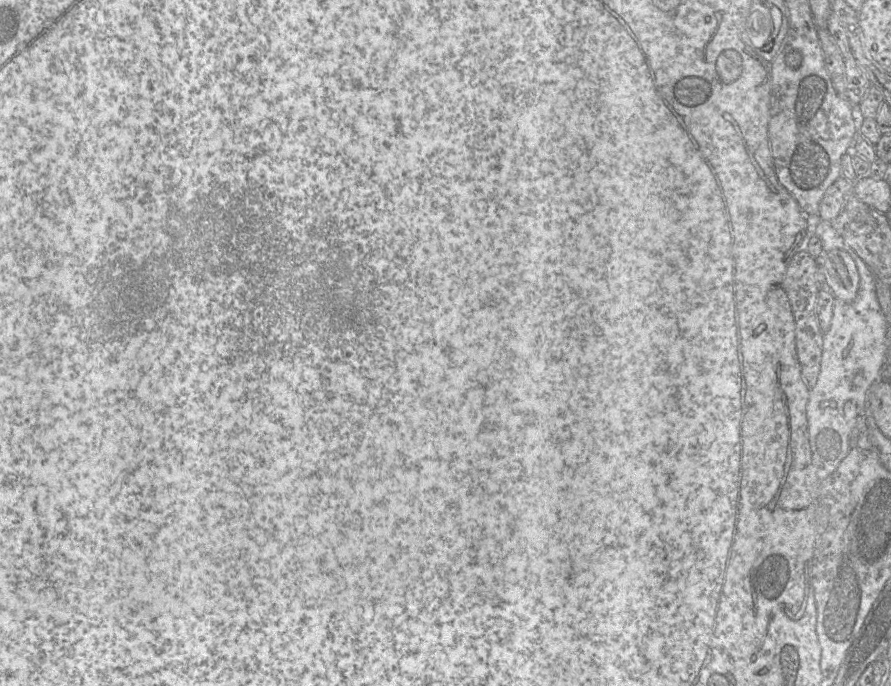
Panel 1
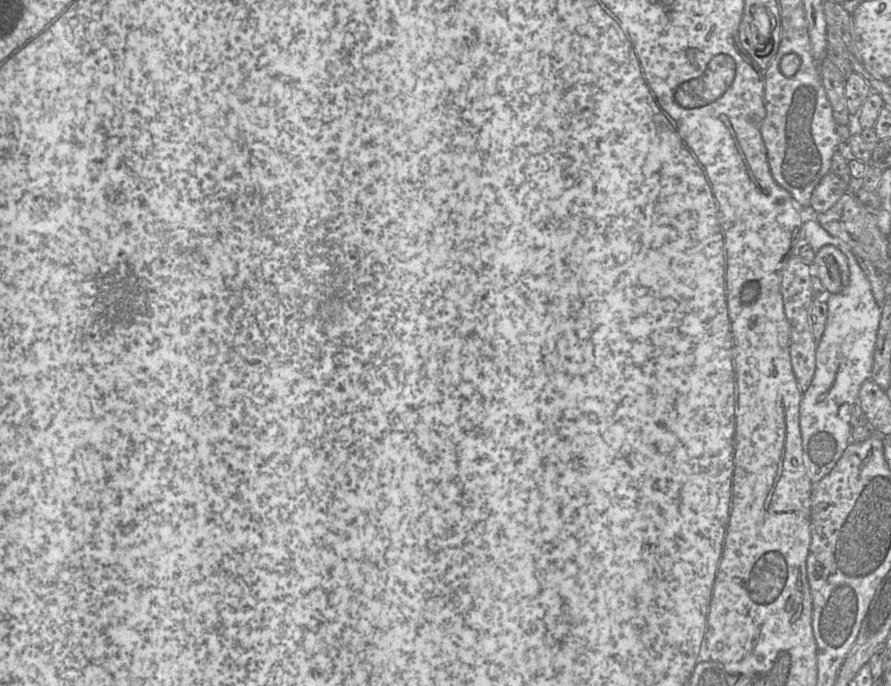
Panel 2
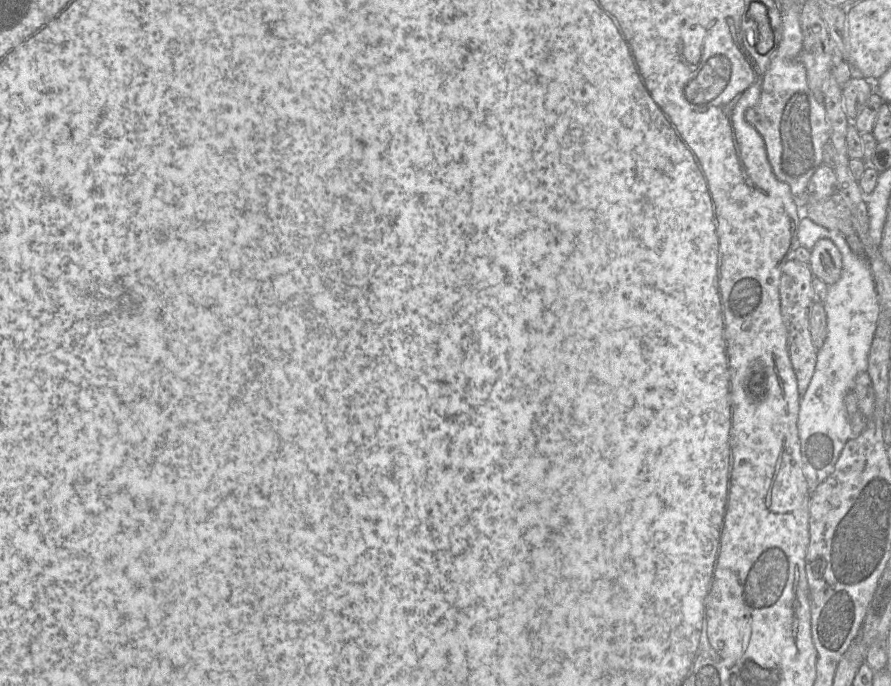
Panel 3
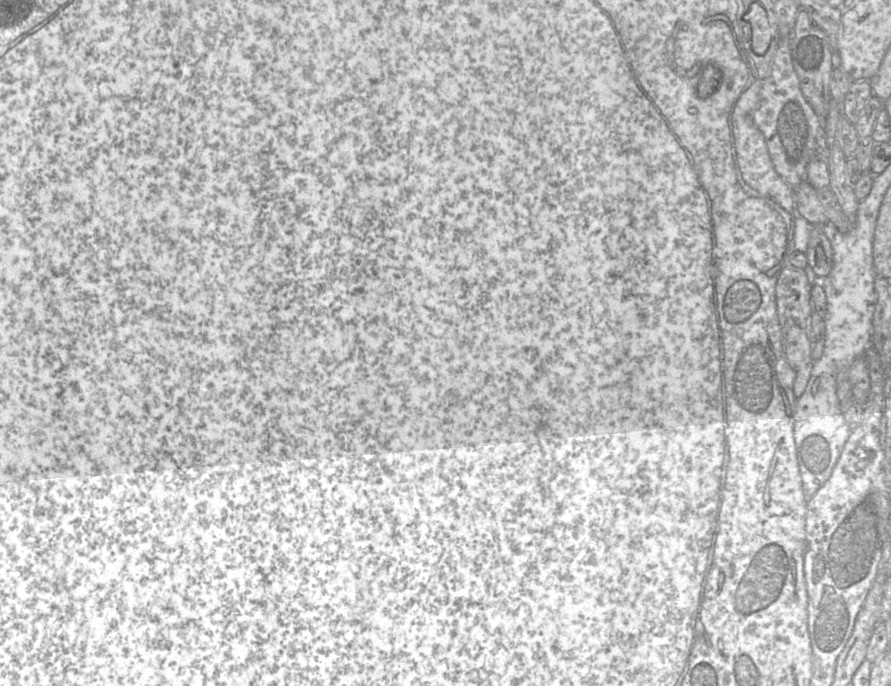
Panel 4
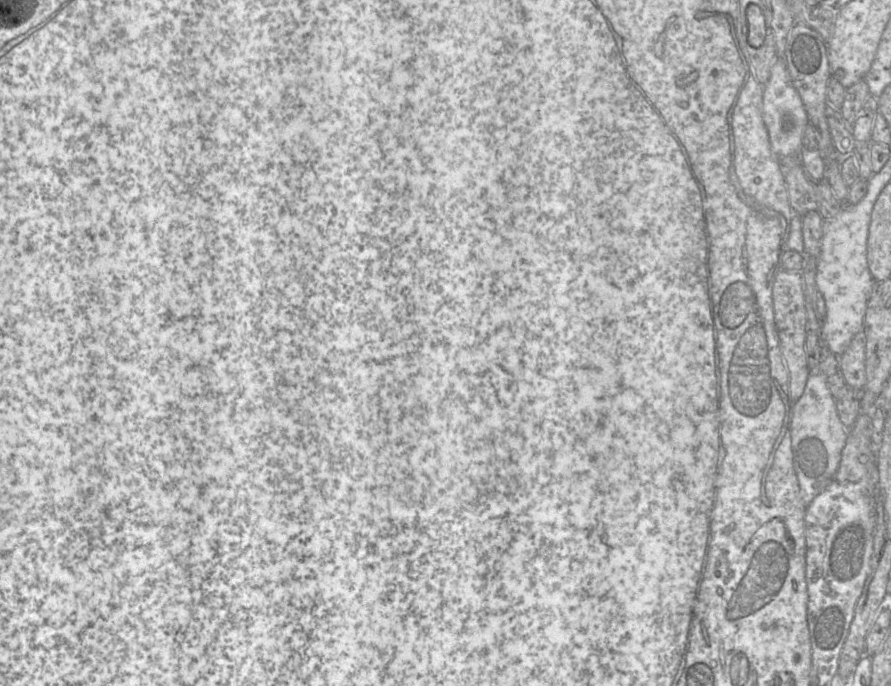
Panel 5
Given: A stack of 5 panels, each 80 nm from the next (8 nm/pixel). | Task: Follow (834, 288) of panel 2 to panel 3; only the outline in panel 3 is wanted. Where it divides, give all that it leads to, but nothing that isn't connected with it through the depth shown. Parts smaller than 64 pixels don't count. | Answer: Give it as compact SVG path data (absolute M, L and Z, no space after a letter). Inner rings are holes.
M820 239L811 249L809 262L814 277L827 285L836 283L842 273L842 257L839 249L829 239Z

